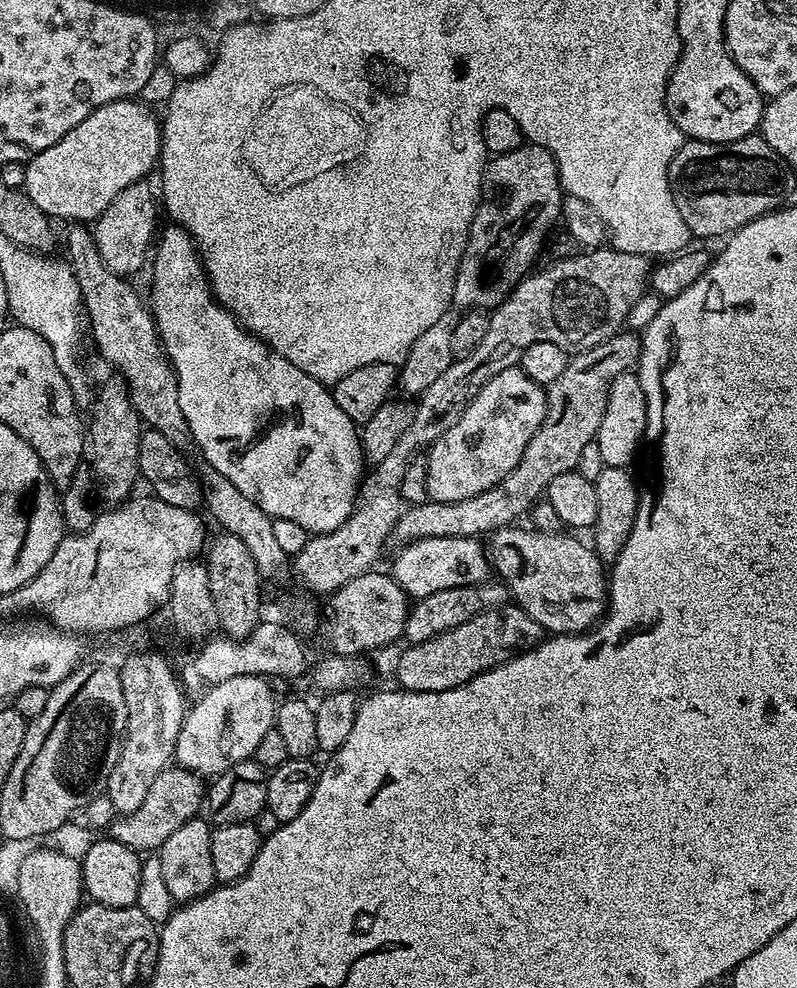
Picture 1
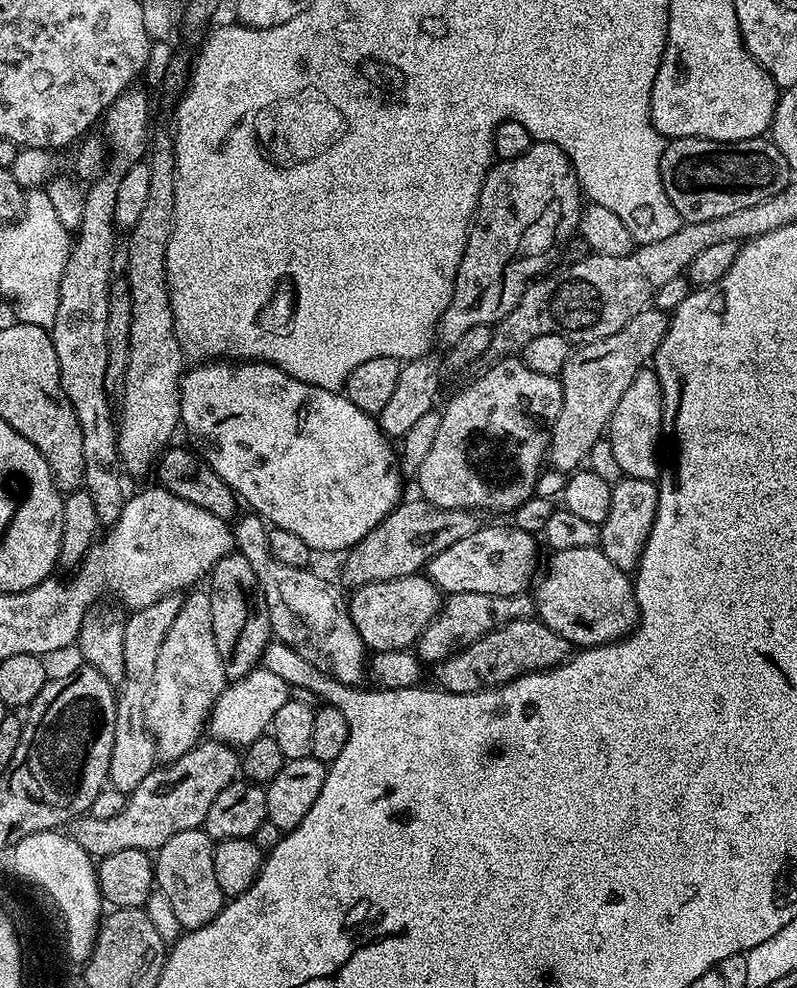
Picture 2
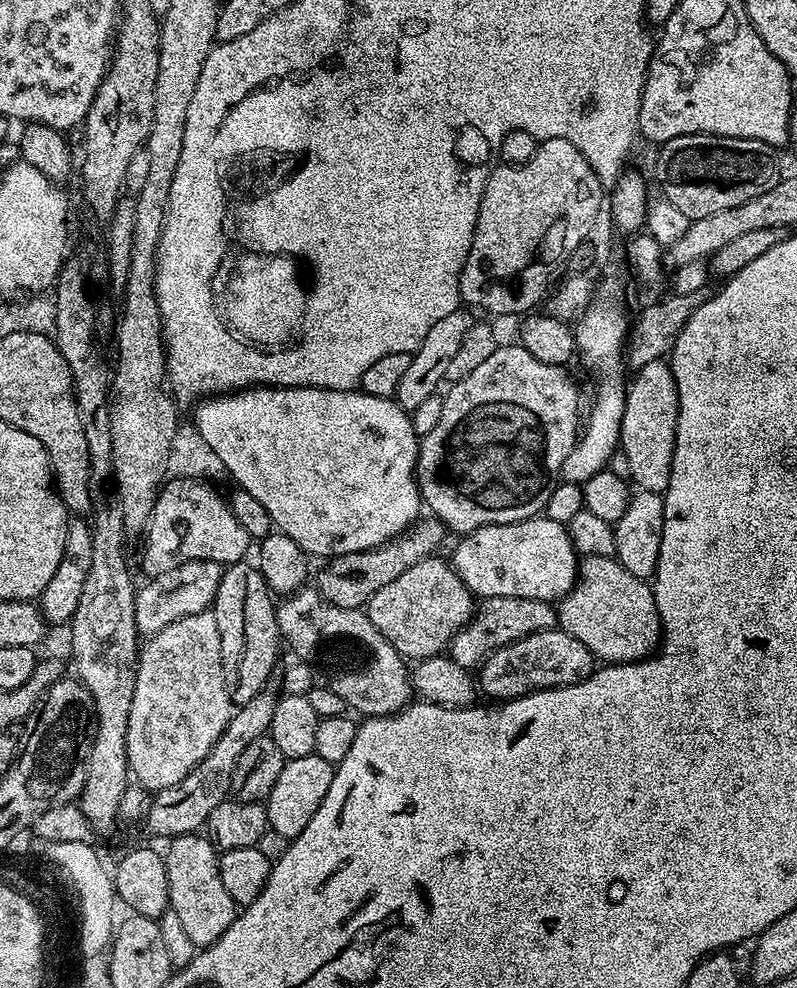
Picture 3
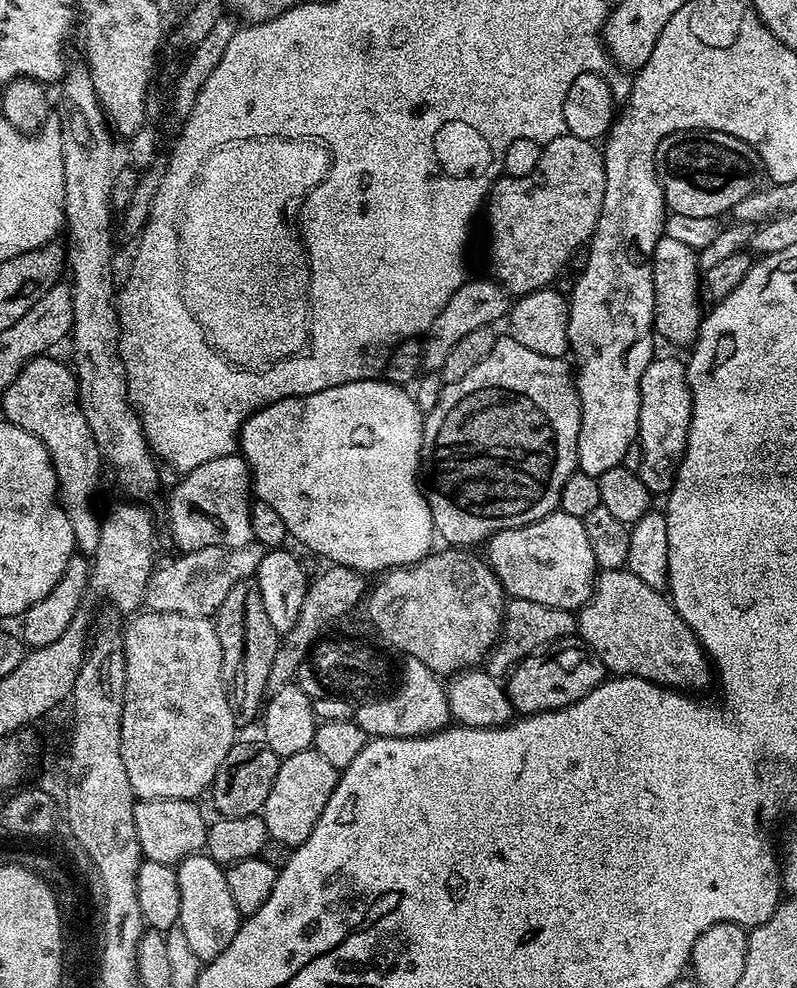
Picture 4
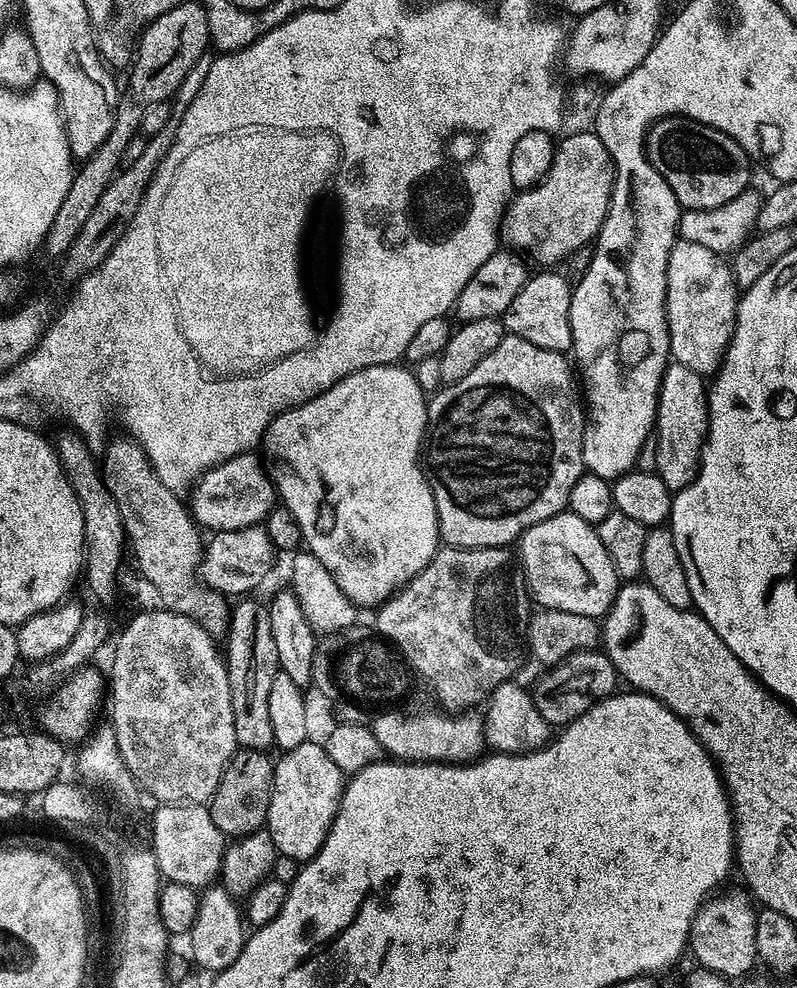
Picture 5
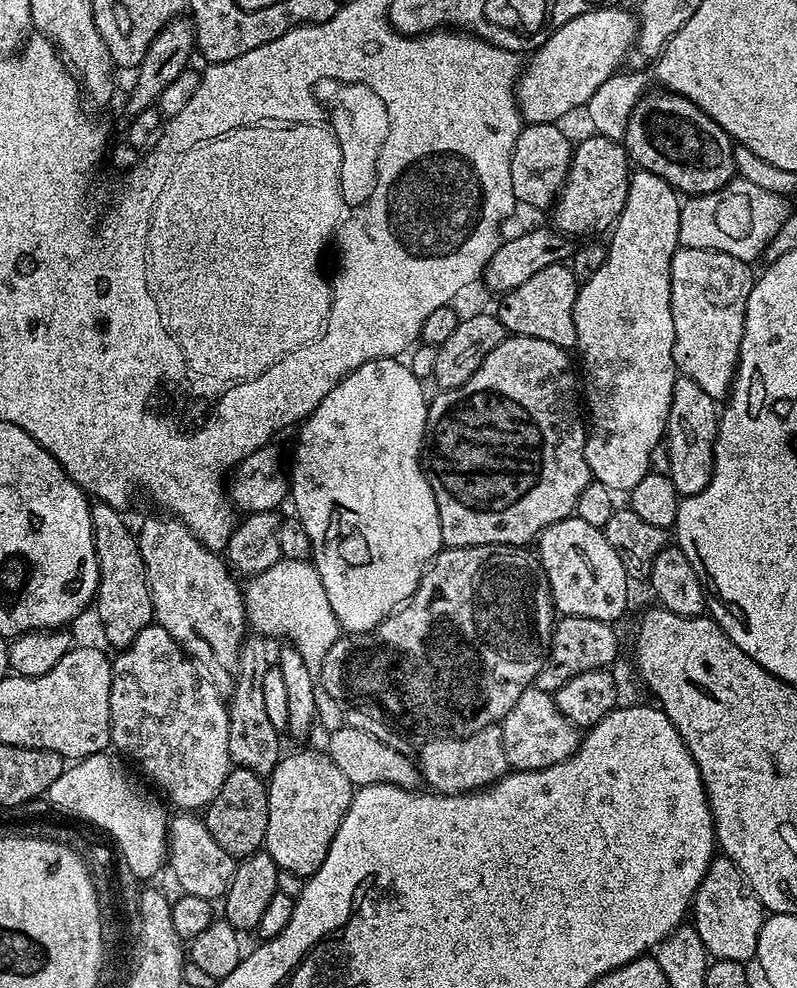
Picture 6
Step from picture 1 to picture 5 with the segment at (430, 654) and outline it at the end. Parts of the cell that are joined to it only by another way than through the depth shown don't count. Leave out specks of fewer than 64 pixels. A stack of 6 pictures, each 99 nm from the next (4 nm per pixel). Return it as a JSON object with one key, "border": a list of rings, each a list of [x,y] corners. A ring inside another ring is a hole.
{"border":[[[591,648],[570,654],[562,663],[554,665],[532,685],[530,691],[532,704],[538,714],[546,718],[549,726],[563,726],[586,714],[586,710],[593,708],[599,700],[613,695],[617,688],[618,677],[614,662],[610,662],[604,651]]]}

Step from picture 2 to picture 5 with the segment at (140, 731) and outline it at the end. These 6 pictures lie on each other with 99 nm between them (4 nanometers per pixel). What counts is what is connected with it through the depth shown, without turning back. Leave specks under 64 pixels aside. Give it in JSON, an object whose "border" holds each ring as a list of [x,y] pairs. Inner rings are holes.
{"border":[[[262,526],[243,528],[230,532],[217,532],[205,543],[204,557],[200,560],[198,579],[211,592],[219,592],[225,598],[240,598],[252,594],[256,587],[272,572],[272,559],[278,556],[276,547],[270,542],[270,534]]]}

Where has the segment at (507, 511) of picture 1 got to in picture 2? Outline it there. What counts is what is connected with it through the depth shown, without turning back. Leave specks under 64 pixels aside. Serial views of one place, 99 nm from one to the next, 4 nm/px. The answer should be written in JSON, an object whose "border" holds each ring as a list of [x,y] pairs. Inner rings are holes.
{"border":[[[651,306],[644,308],[618,334],[598,342],[579,345],[558,377],[562,386],[562,402],[550,424],[550,443],[546,460],[555,471],[571,474],[587,461],[594,446],[605,435],[618,398],[626,394],[626,386],[655,357],[670,323],[669,313]],[[405,499],[397,504],[381,524],[374,526],[374,530],[370,530],[370,534],[366,534],[366,538],[362,538],[353,548],[343,553],[342,560],[344,560],[344,565],[340,568],[340,576],[344,579],[345,585],[343,584],[343,587],[345,589],[348,587],[348,590],[355,590],[374,582],[386,582],[403,576],[415,576],[439,552],[446,550],[446,546],[454,546],[454,542],[474,534],[474,530],[478,530],[482,526],[482,520],[476,517],[479,515],[475,511],[467,508],[440,508],[436,504],[431,504],[429,500],[415,499]]]}

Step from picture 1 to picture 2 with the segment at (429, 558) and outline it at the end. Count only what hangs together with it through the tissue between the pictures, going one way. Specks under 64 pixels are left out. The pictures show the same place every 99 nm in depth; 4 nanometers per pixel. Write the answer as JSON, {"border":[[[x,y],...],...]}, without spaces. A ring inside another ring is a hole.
{"border":[[[500,524],[481,526],[454,546],[446,546],[426,566],[426,575],[441,593],[518,594],[528,592],[536,572],[536,540],[524,528],[503,528]]]}

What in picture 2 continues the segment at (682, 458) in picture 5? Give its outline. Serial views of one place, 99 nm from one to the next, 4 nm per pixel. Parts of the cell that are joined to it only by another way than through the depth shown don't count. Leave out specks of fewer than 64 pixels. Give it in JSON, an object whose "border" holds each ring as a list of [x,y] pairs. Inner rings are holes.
{"border":[[[651,367],[641,368],[640,373],[626,386],[626,394],[618,398],[614,414],[606,429],[606,439],[615,461],[621,467],[624,476],[655,481],[662,471],[662,464],[656,461],[656,443],[660,440],[664,423],[664,403],[662,386]]]}

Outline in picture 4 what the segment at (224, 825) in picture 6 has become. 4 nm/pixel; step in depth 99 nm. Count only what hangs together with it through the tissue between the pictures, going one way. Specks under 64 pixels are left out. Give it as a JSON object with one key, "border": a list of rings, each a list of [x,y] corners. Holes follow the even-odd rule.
{"border":[[[259,739],[243,740],[233,744],[230,754],[222,758],[222,766],[218,766],[218,774],[210,789],[212,804],[220,816],[242,818],[261,815],[270,794],[270,786],[274,786],[274,778],[278,778],[281,757],[276,756],[274,750],[270,750],[270,746]]]}

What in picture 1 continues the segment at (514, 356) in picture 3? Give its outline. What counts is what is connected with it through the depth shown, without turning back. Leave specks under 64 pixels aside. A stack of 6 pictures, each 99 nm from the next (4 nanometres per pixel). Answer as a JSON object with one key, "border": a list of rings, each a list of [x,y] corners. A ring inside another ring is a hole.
{"border":[[[519,366],[494,374],[494,378],[488,380],[487,388],[483,388],[470,402],[470,406],[462,414],[462,418],[458,418],[458,422],[454,422],[454,426],[450,426],[450,430],[446,430],[446,434],[442,434],[442,438],[438,438],[427,449],[429,497],[437,504],[458,502],[462,498],[474,498],[474,494],[482,494],[486,490],[490,490],[490,486],[499,484],[500,479],[508,473],[508,469],[519,462],[520,456],[526,450],[529,438],[527,431],[511,432],[510,429],[503,428],[500,424],[535,426],[542,422],[547,409],[548,397],[545,389],[541,385],[535,384],[530,378],[526,378],[526,374]]]}

